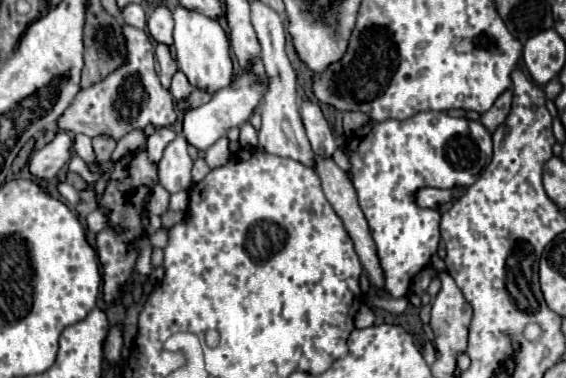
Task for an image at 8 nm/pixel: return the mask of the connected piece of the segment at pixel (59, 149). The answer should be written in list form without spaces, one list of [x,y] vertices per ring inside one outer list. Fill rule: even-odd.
[[[59,131],[51,143],[47,143],[41,151],[31,155],[29,159],[31,175],[39,179],[57,177],[59,169],[67,165],[71,159],[71,145],[73,145],[73,139],[65,131]]]

